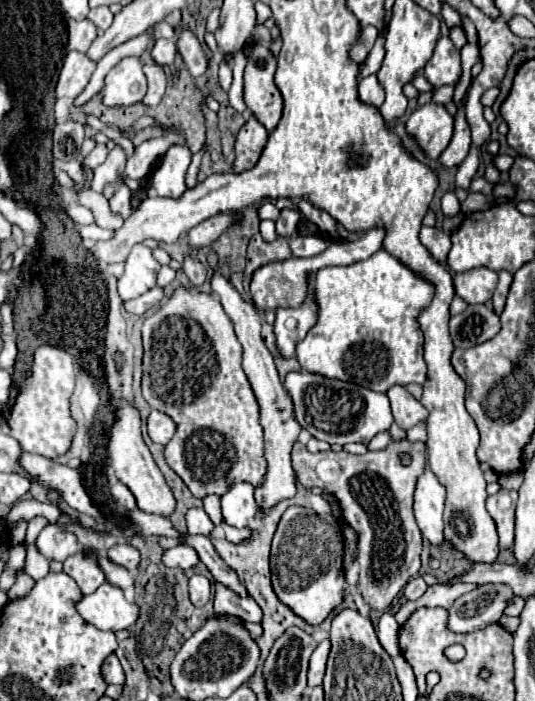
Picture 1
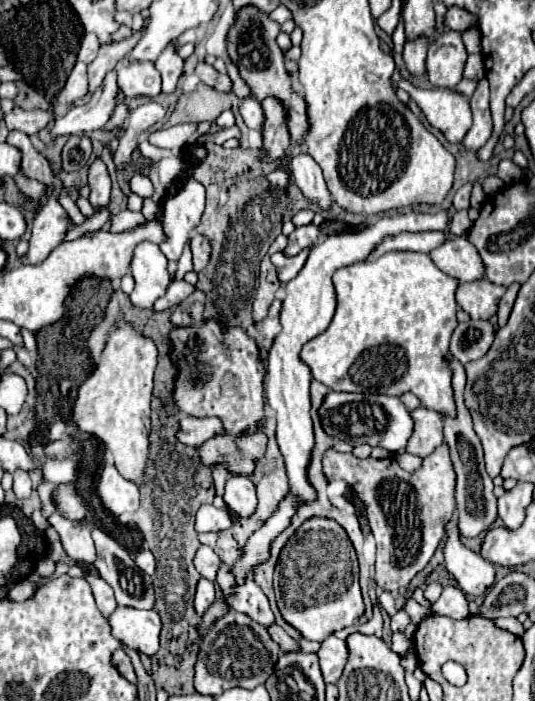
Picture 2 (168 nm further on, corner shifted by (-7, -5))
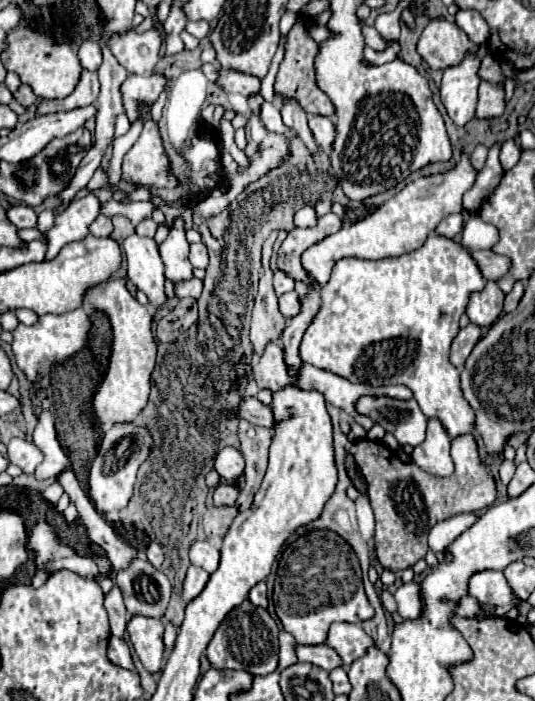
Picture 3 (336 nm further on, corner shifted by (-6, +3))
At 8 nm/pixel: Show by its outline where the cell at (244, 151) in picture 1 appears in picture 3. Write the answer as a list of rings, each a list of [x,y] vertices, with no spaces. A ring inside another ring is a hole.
[[[299,16],[295,26],[291,28],[291,32],[287,34],[287,42],[285,42],[285,56],[283,62],[279,66],[277,72],[277,82],[275,82],[275,92],[277,98],[281,96],[293,96],[299,100],[299,104],[303,106],[305,112],[309,114],[319,114],[319,116],[335,116],[335,106],[331,104],[329,96],[323,94],[323,90],[319,90],[319,86],[315,84],[315,56],[319,54],[319,44],[309,36],[309,18]]]

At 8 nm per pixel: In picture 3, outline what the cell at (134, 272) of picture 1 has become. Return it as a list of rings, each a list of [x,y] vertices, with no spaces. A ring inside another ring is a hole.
[[[133,234],[125,238],[123,252],[129,264],[129,280],[147,294],[151,306],[163,306],[167,302],[165,276],[155,240]]]

